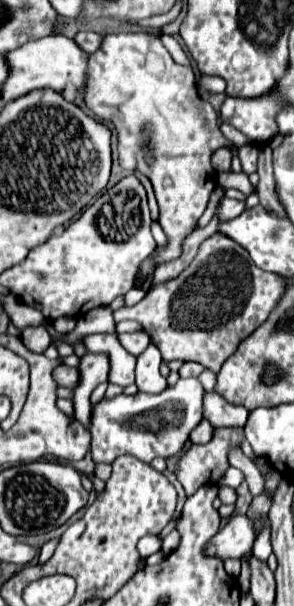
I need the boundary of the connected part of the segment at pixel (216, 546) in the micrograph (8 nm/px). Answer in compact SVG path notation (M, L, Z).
M233 515L229 523L205 545L203 553L217 559L241 559L255 541L255 527L247 515Z

